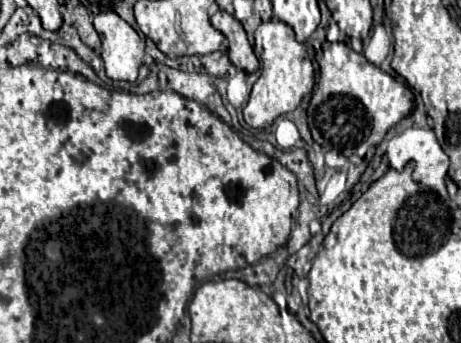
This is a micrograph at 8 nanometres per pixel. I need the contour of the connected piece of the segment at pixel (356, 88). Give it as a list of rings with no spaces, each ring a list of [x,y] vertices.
[[[325,41],[321,50],[316,53],[319,64],[320,80],[317,81],[316,92],[312,94],[312,100],[308,104],[308,126],[312,132],[312,138],[324,148],[324,150],[338,150],[346,158],[352,154],[364,156],[370,146],[378,146],[386,132],[398,124],[402,118],[406,118],[414,110],[414,94],[410,88],[400,84],[396,78],[380,70],[378,66],[370,64],[364,54],[354,52],[344,42]]]

